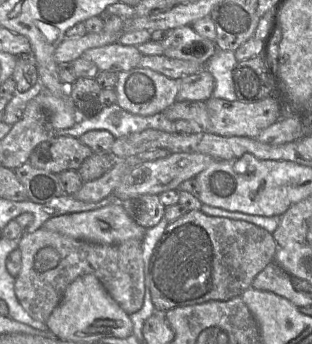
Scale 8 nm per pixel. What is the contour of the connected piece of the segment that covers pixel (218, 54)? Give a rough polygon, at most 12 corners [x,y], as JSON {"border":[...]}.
{"border":[[217,49],[206,62],[215,80],[212,97],[237,100],[235,53]]}

